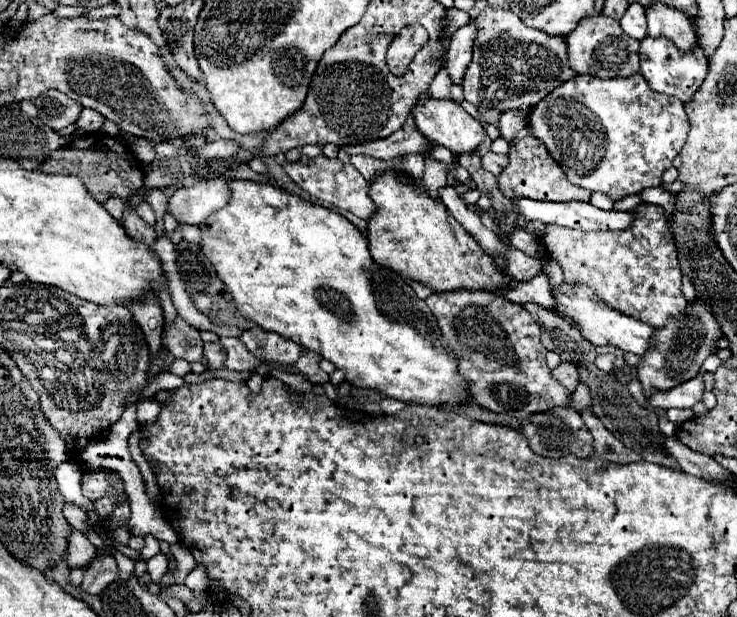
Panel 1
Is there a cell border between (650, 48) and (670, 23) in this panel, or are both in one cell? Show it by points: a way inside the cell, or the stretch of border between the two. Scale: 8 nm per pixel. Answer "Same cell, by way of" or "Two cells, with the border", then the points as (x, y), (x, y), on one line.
Two cells, with the border (647, 36), (653, 38), (668, 38), (676, 44), (676, 47), (678, 49), (681, 49), (682, 51), (692, 50), (694, 47), (699, 46)

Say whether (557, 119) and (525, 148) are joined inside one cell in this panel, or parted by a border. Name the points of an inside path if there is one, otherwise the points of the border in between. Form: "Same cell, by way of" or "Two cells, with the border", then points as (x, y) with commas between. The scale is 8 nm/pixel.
Two cells, with the border (531, 134), (534, 134), (548, 148), (554, 161), (560, 164), (570, 183), (593, 192)

